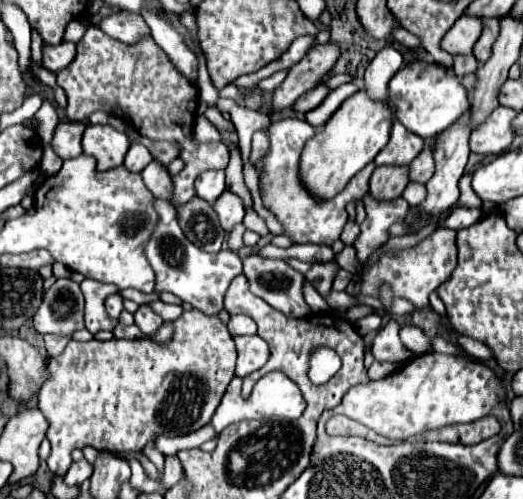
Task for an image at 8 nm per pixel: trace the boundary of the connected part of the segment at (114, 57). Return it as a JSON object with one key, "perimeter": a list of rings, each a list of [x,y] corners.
{"perimeter":[[[92,28],[78,42],[76,58],[60,70],[56,82],[66,92],[66,116],[70,120],[86,120],[92,112],[102,110],[132,122],[138,134],[152,142],[166,140],[178,146],[178,158],[184,160],[184,168],[172,176],[170,202],[174,206],[186,204],[196,196],[194,182],[202,172],[226,170],[230,160],[228,148],[220,142],[204,144],[194,138],[192,128],[198,106],[198,88],[192,86],[190,78],[178,74],[176,66],[172,68],[172,60],[150,36],[128,45],[106,36],[98,28]]]}

